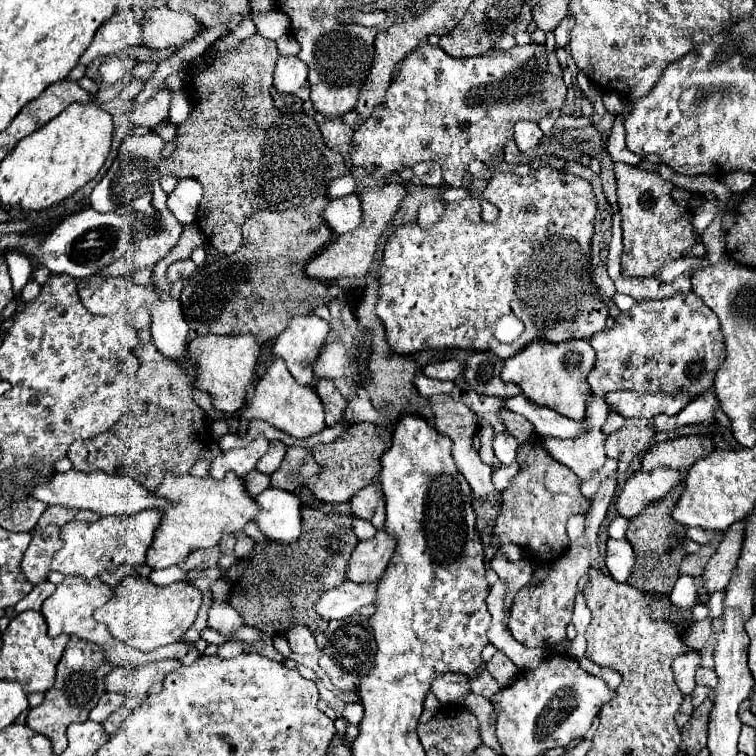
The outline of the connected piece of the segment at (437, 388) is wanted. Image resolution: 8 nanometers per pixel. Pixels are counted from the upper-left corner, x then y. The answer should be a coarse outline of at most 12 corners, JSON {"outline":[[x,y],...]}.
{"outline":[[415,377],[415,387],[425,397],[451,393],[453,381]]}

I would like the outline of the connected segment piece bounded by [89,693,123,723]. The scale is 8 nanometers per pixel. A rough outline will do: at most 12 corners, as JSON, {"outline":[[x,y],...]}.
{"outline":[[105,693],[89,713],[91,721],[103,723],[123,703],[123,695]]}

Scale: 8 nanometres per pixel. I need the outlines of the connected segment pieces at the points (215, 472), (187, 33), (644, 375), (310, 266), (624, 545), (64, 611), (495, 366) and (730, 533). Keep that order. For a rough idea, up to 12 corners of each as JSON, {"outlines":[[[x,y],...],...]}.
{"outlines":[[[259,435],[243,449],[229,449],[211,463],[209,475],[245,477],[267,453]],[[149,9],[143,45],[185,47],[201,31],[187,11]],[[691,291],[639,301],[609,331],[589,385],[687,393],[725,359],[717,315]],[[399,183],[363,191],[363,223],[305,267],[319,281],[363,277],[405,197]],[[627,539],[607,541],[607,569],[627,581],[635,553]],[[65,577],[43,603],[49,635],[77,635],[111,663],[137,667],[93,611],[113,595],[99,577]],[[477,351],[465,361],[467,383],[481,395],[511,397],[503,383],[503,359]],[[745,519],[723,533],[703,573],[707,593],[723,591],[737,567]]]}

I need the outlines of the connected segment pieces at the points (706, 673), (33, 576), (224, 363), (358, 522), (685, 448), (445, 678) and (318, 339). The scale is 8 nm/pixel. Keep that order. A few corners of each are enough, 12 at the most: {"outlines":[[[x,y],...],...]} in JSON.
{"outlines":[[[699,667],[695,675],[697,685],[711,689],[709,697],[715,699],[717,675],[713,669]],[[57,525],[33,529],[21,571],[35,585],[47,581],[63,547]],[[199,335],[189,343],[197,389],[235,413],[253,379],[255,335]],[[353,519],[357,539],[365,541],[375,535],[371,521]],[[689,435],[657,443],[643,471],[687,471],[713,451],[713,441]],[[443,673],[431,693],[441,703],[459,703],[471,693],[469,677]],[[317,315],[293,317],[273,353],[301,385],[329,333]]]}

